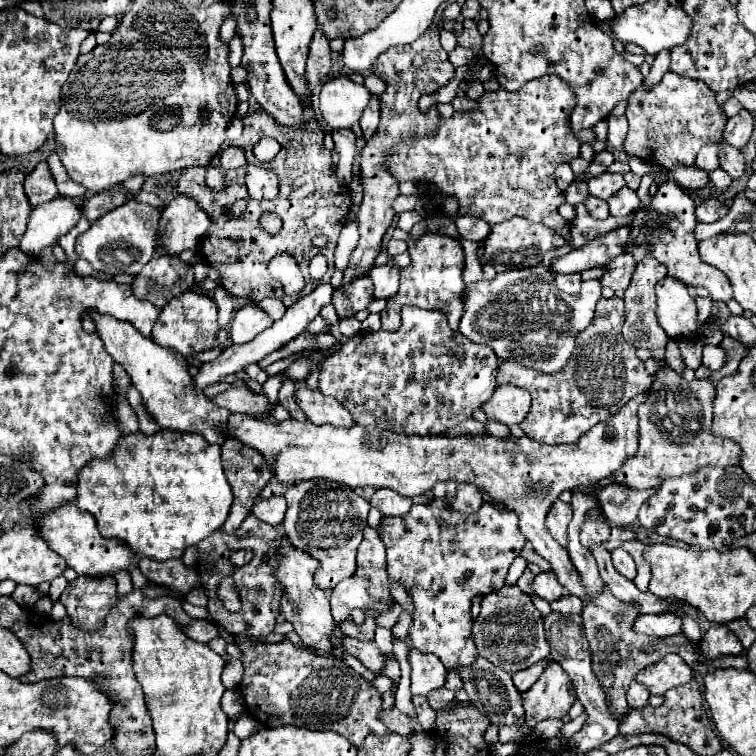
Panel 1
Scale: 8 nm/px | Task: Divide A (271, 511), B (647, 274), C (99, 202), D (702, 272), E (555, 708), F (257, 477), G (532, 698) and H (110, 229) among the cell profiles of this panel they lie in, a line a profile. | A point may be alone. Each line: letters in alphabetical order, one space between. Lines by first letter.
A
B
C
D
E G
F
H

